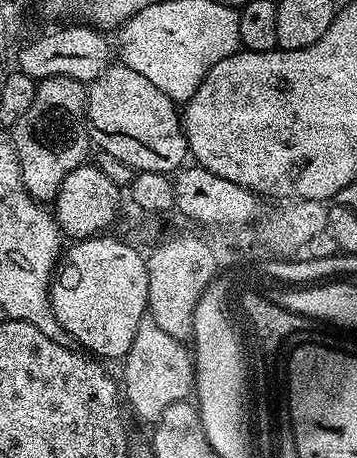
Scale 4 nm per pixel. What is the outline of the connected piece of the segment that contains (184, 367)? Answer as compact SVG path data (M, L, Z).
M145 319L141 327L137 327L133 347L127 352L122 365L121 389L126 404L129 409L131 404L132 411L148 423L158 421L168 407L173 407L173 403L188 400L196 388L192 350L184 342L173 339L169 331L161 331L161 327L157 327L157 323L150 319Z

